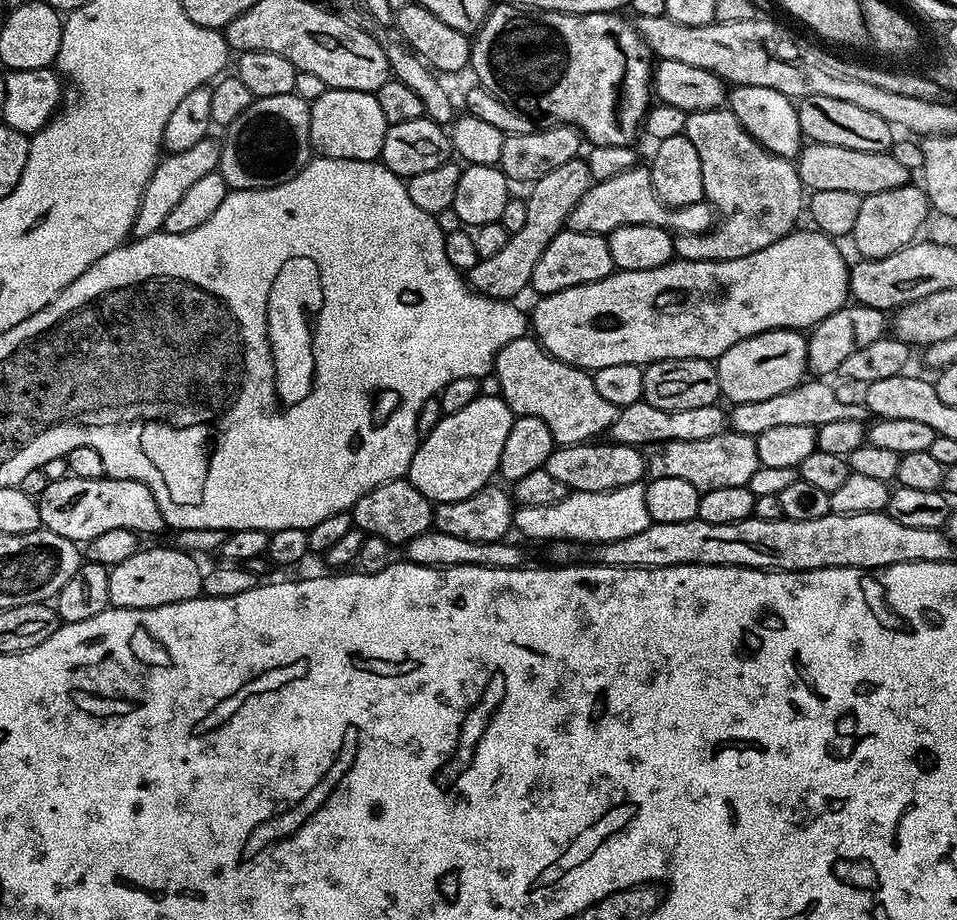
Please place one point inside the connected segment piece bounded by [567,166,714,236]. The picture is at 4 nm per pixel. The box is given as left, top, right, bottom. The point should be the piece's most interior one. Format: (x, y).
(629, 198)

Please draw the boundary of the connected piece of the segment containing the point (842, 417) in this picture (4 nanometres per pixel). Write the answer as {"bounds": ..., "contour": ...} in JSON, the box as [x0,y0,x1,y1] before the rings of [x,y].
{"bounds":[731,378,870,437],"contour":[[[808,378],[804,383],[794,386],[794,390],[786,390],[786,394],[774,394],[774,398],[762,398],[762,402],[732,404],[731,431],[756,437],[765,430],[774,430],[778,426],[810,426],[818,429],[826,426],[826,422],[864,422],[869,419],[870,413],[863,403],[851,404],[850,401],[843,400],[828,383],[824,378]]]}

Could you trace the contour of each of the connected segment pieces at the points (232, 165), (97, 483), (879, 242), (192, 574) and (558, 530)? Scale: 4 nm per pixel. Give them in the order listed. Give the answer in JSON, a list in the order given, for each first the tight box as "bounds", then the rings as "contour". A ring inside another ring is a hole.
[{"bounds":[218,92,314,189],"contour":[[[295,92],[253,99],[246,114],[227,125],[228,137],[222,140],[218,170],[229,189],[273,188],[299,174],[314,156],[310,138],[311,109],[311,103]]]},{"bounds":[38,475,166,542],"contour":[[[68,475],[64,480],[53,480],[46,490],[38,497],[40,505],[40,522],[47,531],[58,534],[67,540],[87,542],[98,538],[98,534],[106,534],[106,530],[130,530],[137,534],[143,532],[165,531],[166,525],[162,518],[162,510],[158,510],[158,502],[154,494],[141,480],[114,480],[105,478],[91,480]]]},{"bounds":[850,187,930,260],"contour":[[[923,187],[911,189],[912,196],[903,188],[898,190],[882,190],[882,194],[870,194],[863,197],[862,207],[858,209],[858,219],[854,222],[854,230],[850,243],[860,251],[859,255],[866,260],[881,260],[917,239],[916,228],[920,228],[928,220],[930,205]]]},{"bounds":[108,546,204,608],"contour":[[[179,546],[137,550],[126,562],[118,562],[108,574],[108,603],[114,608],[153,608],[194,600],[204,587],[204,572],[195,555]]]},{"bounds":[512,484,652,546],"contour":[[[631,484],[622,486],[618,490],[609,492],[574,492],[569,491],[562,502],[554,502],[554,506],[519,506],[512,513],[512,526],[518,533],[521,532],[528,540],[544,540],[543,542],[555,542],[558,540],[570,540],[577,546],[589,544],[595,546],[614,542],[618,538],[630,538],[630,534],[638,534],[646,530],[646,526],[652,523],[650,510],[646,510],[646,494],[644,484]]]}]

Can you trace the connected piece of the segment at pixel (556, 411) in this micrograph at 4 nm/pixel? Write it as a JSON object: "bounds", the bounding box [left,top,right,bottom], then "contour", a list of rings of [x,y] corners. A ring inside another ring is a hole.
{"bounds":[495,335,617,445],"contour":[[[531,335],[514,338],[514,342],[506,342],[506,346],[498,350],[495,376],[500,387],[498,395],[508,403],[513,417],[542,418],[542,422],[550,426],[550,434],[557,445],[595,441],[602,432],[607,433],[616,421],[617,408],[598,394],[591,375],[585,369],[554,358]]]}

